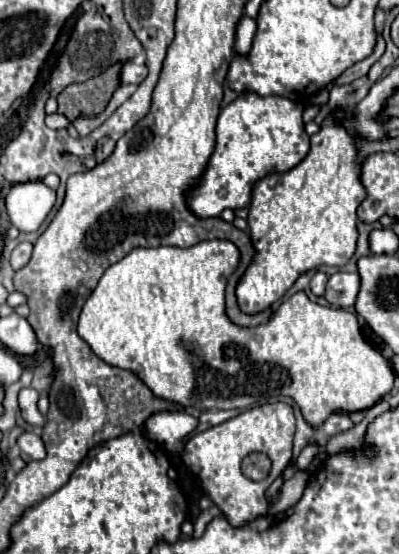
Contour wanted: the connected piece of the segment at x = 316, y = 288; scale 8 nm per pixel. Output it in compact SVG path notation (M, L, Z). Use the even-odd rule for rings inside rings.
M316 272L312 276L312 282L310 282L310 290L314 296L322 296L324 294L324 288L326 288L326 282L328 282L328 276L324 272Z

